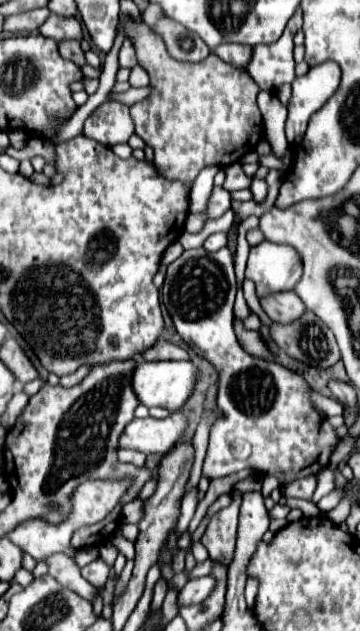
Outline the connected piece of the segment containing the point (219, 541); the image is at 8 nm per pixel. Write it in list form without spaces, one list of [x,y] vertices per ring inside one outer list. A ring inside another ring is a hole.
[[[232,490],[230,492],[232,502],[228,508],[220,510],[210,524],[206,526],[204,536],[200,542],[210,552],[212,560],[220,560],[222,564],[230,564],[230,558],[234,554],[234,542],[236,542],[236,528],[238,528],[238,508],[242,492]]]

